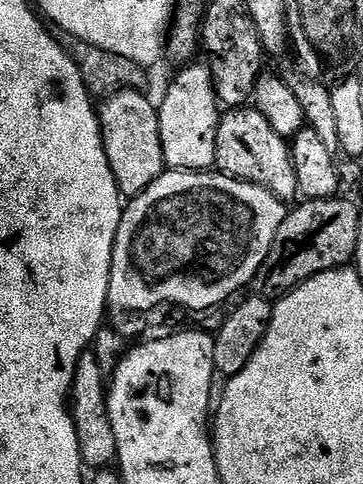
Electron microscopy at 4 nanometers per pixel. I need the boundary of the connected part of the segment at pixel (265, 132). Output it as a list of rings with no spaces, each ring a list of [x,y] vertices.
[[[230,109],[218,120],[216,133],[216,161],[214,167],[221,174],[231,175],[233,179],[243,179],[266,187],[283,201],[298,195],[296,169],[292,165],[290,143],[282,138],[258,111],[253,109]]]

